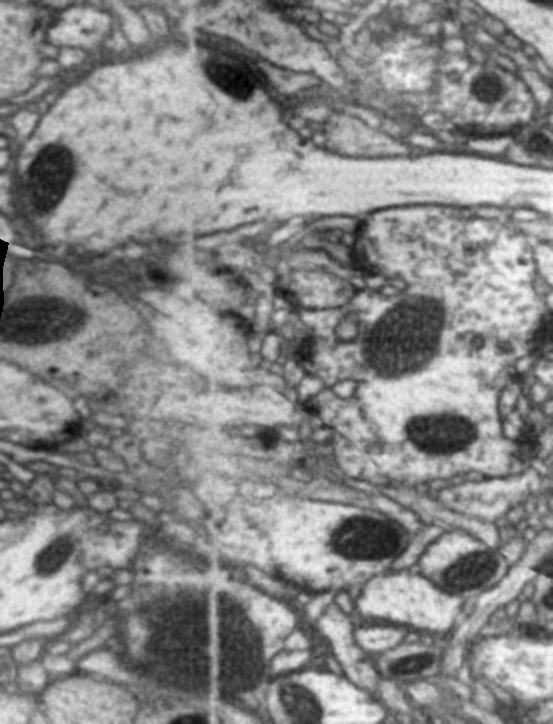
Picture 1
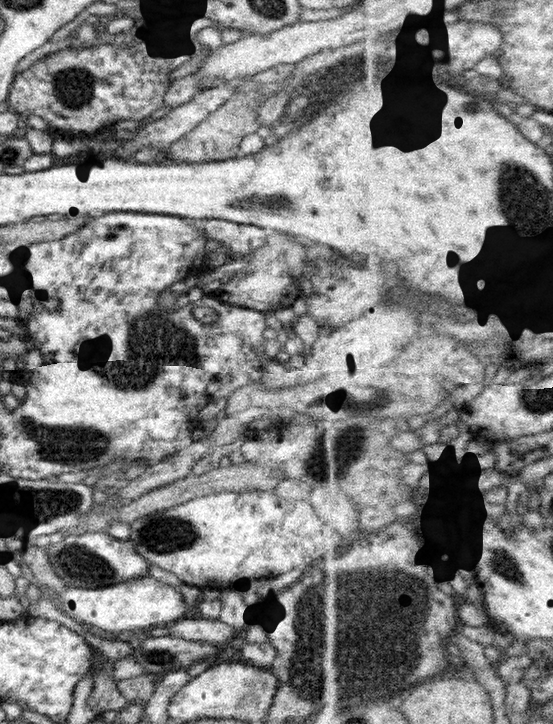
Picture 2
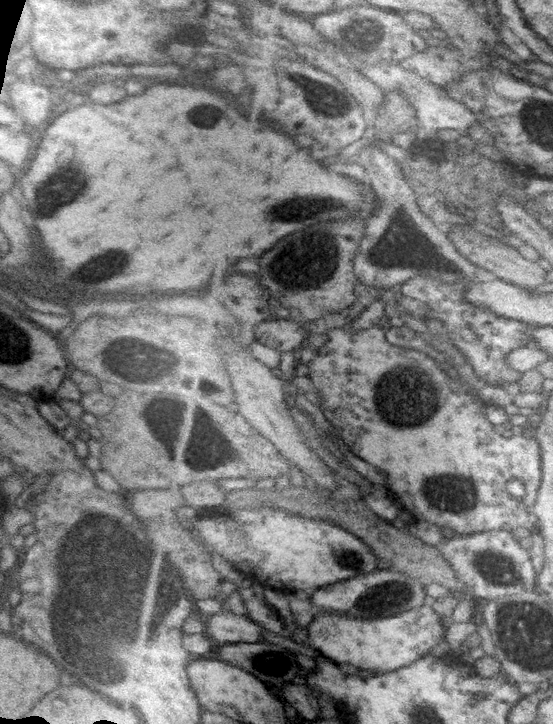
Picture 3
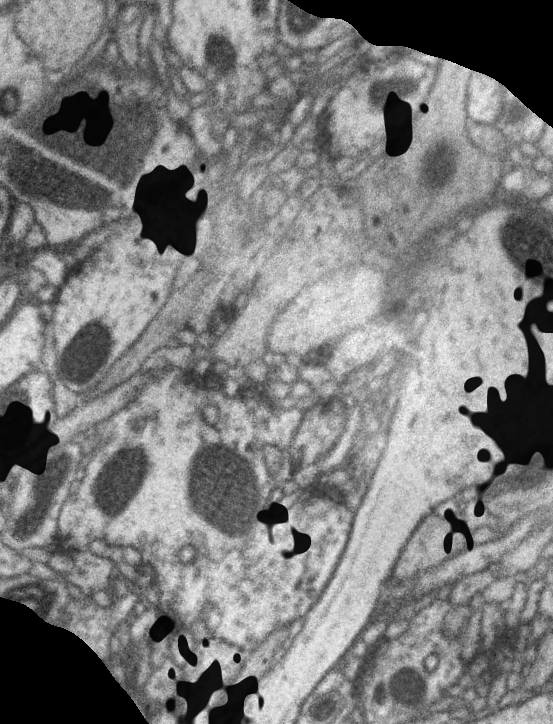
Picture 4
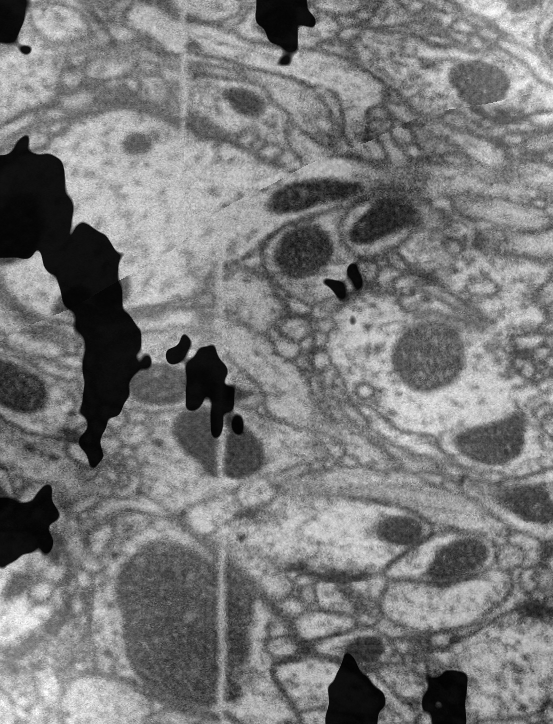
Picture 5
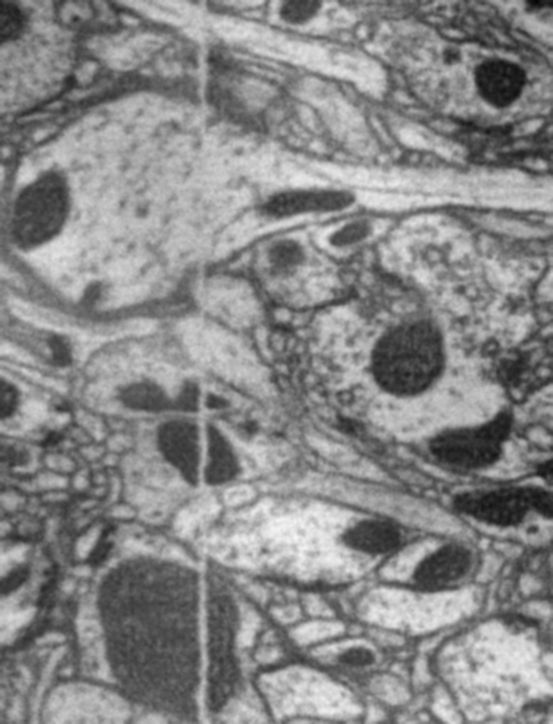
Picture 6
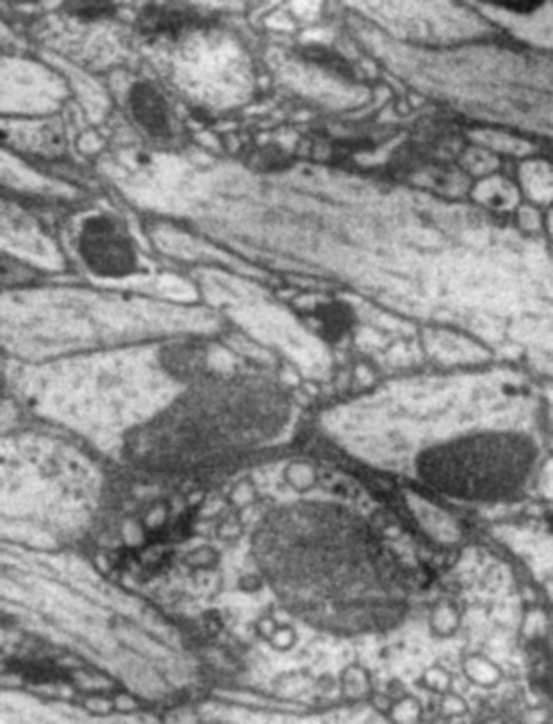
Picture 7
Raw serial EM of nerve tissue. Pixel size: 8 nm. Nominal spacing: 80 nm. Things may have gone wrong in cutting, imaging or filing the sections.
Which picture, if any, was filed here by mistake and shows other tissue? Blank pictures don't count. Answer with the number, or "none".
7

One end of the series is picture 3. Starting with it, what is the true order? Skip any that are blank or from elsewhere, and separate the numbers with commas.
3, 5, 6, 2, 4, 1

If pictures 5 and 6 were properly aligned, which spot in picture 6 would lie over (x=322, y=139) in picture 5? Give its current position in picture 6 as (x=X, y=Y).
(x=341, y=131)

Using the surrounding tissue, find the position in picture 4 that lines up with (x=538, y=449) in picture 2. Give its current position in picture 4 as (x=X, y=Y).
(x=336, y=72)

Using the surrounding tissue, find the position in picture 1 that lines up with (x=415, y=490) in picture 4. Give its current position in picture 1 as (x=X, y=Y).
(x=311, y=173)

